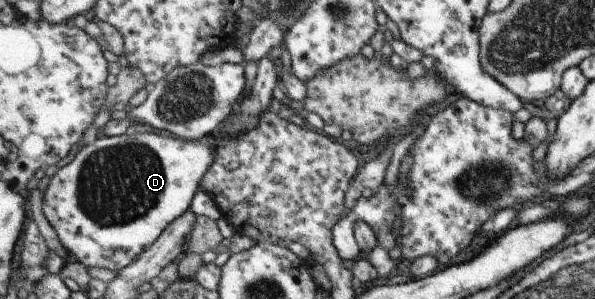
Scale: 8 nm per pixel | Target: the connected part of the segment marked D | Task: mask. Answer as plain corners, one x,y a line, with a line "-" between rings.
272,52
266,57
263,57
259,61
259,68
257,69
257,75
255,78
255,83
250,90
243,97
241,102
236,105
236,108
230,115
228,115
228,120
224,121
223,125
220,125
219,129
216,129
215,133
210,133
206,137
196,141
186,141
177,137
167,137
167,135
160,135
160,133
152,133
152,131
144,133
134,133
131,135
122,134
121,136
104,136
97,138
95,142
85,145
82,149
73,157
73,160
60,168
55,175
51,178
50,184
43,193
43,204
42,210
44,212
45,218
54,231
57,233
60,243
64,246
64,249
68,253
72,253
76,257
77,261
86,265
87,268
108,268
116,272
126,269
128,265
134,263
145,249
151,248
152,245
156,243
156,240
166,231
166,228
178,217
183,216
190,209
192,205
192,199
196,197
198,189
200,189
203,183
204,176
207,175
208,171
212,167
214,161
216,161
216,153
219,152
220,145
224,145
226,141
230,141
232,137
240,135
240,133
248,133
252,129
256,129
260,125
260,117
264,117
264,113
268,113
268,105
270,101
274,98
272,93
278,85
278,57
277,53

